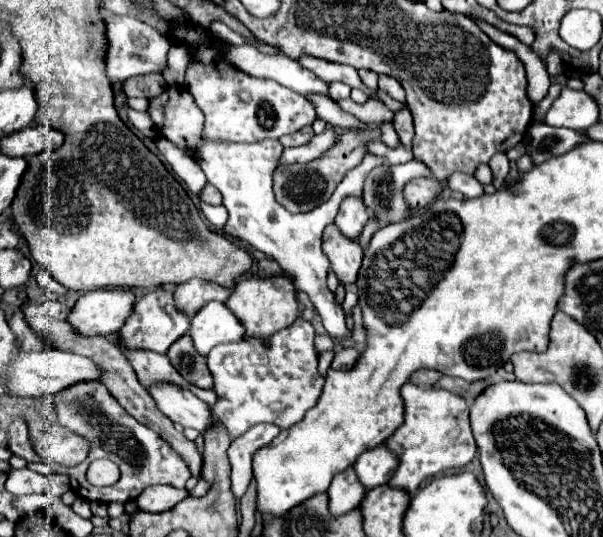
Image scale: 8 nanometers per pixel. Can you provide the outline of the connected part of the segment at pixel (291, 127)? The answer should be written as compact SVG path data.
M187 24L183 28L171 30L171 36L193 50L193 60L185 74L185 86L205 114L203 140L231 140L251 144L265 138L293 134L317 118L315 108L305 96L291 92L291 88L285 88L275 80L247 76L245 72L225 62L221 56L223 42L205 28Z

